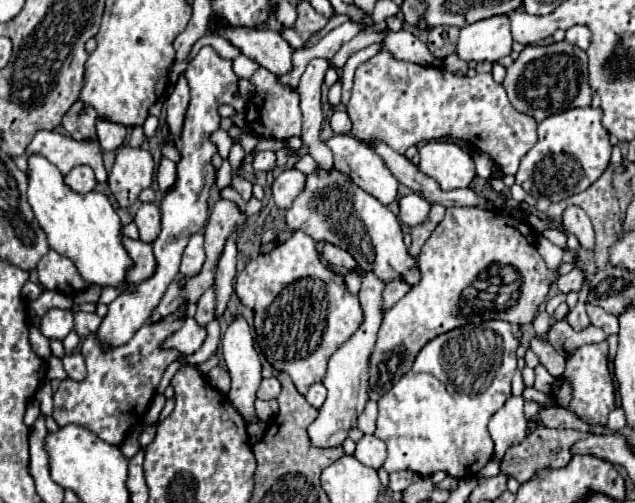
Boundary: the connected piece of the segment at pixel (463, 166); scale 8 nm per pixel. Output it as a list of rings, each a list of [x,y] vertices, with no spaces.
[[[428,141],[420,147],[420,171],[432,177],[444,191],[470,187],[476,177],[472,157],[456,143]]]

